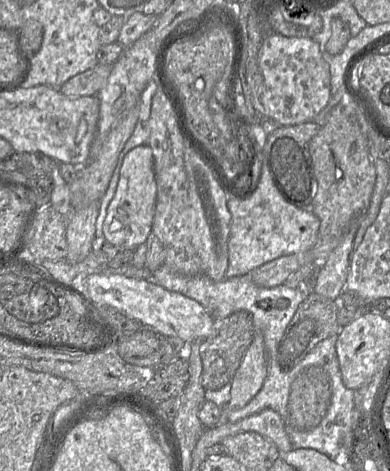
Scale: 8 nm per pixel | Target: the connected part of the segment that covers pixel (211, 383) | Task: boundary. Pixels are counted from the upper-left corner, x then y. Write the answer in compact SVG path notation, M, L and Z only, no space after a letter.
M235 311L223 320L214 320L213 334L202 340L200 348L201 382L205 390L218 390L233 379L253 336L253 319L248 311Z

